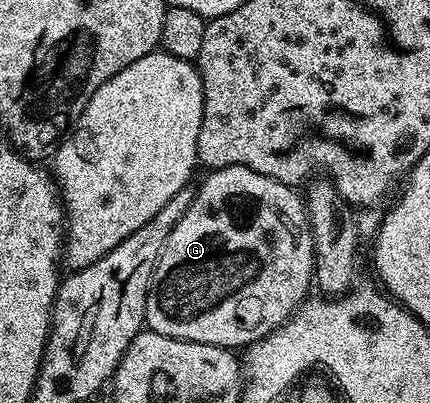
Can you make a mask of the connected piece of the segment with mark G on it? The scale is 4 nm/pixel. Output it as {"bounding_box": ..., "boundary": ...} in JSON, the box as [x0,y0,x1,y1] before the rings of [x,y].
{"bounding_box":[146,166,315,350],"boundary":[[[229,166],[228,168],[216,168],[206,173],[203,185],[196,187],[195,197],[187,212],[173,226],[169,238],[165,242],[163,252],[155,267],[155,273],[151,279],[151,288],[147,291],[147,319],[146,327],[157,334],[165,334],[169,338],[188,340],[189,342],[201,342],[209,346],[221,346],[232,350],[242,350],[247,345],[265,338],[273,329],[280,326],[299,309],[299,305],[308,299],[313,288],[315,275],[315,247],[313,246],[313,234],[307,217],[307,206],[302,195],[299,196],[294,187],[282,184],[265,174],[257,174],[245,166]]]}

